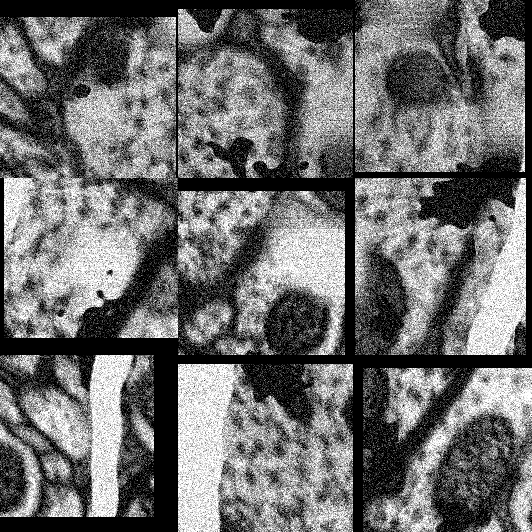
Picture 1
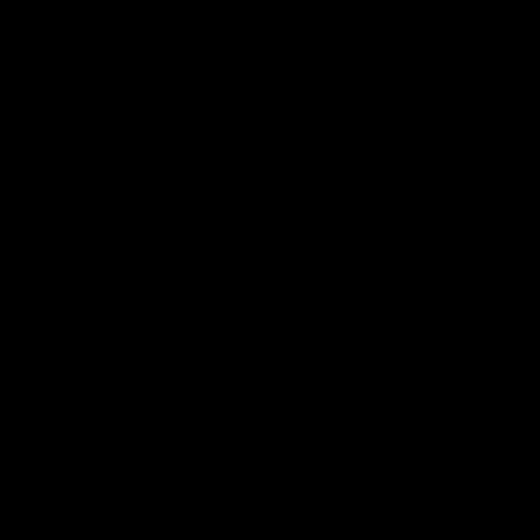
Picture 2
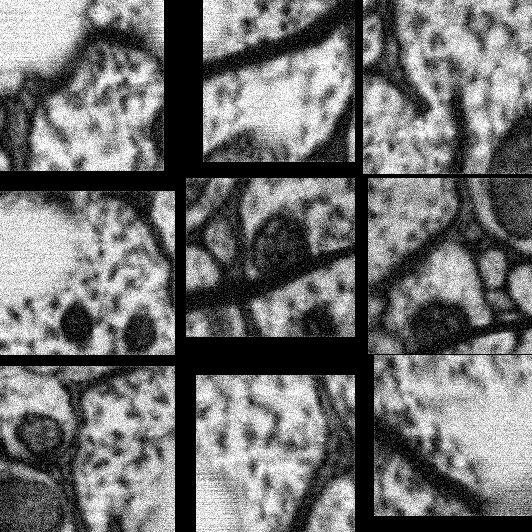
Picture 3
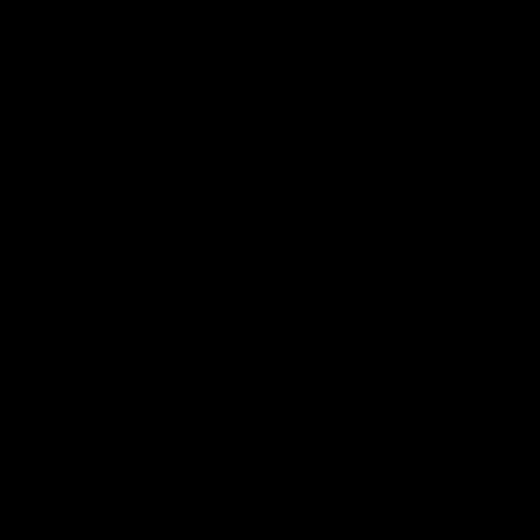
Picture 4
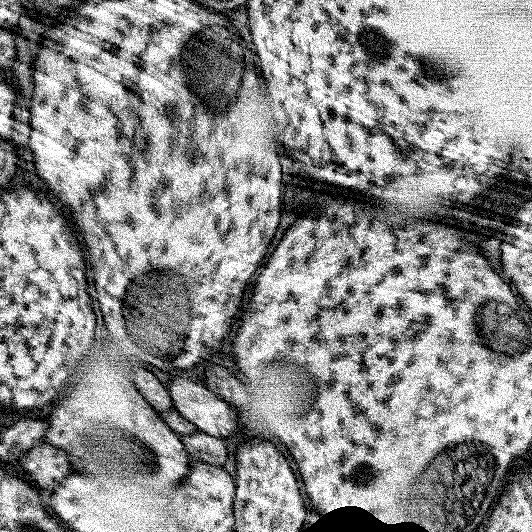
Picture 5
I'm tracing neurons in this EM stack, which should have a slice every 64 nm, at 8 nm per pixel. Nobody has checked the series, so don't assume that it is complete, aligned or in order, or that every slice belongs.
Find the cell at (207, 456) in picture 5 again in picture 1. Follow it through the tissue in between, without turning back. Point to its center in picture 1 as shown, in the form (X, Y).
(58, 467)

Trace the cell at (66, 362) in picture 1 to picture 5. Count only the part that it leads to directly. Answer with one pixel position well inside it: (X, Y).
(228, 388)

